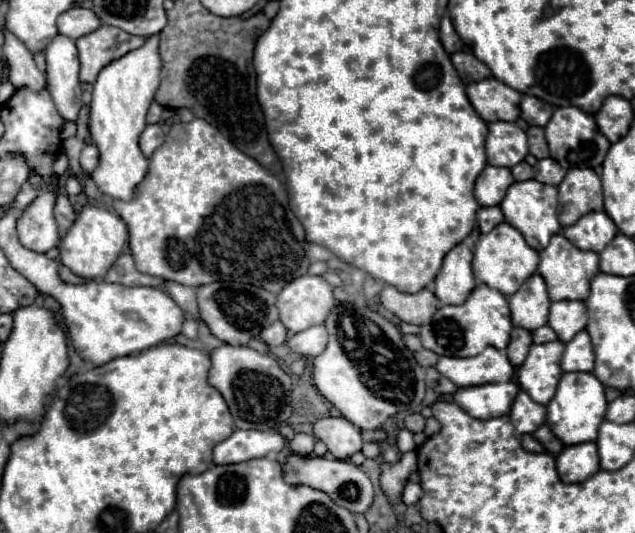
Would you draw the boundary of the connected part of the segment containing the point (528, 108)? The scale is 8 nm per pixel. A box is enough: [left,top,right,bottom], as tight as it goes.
[520,95,554,127]

